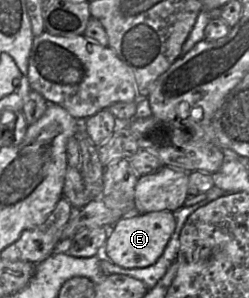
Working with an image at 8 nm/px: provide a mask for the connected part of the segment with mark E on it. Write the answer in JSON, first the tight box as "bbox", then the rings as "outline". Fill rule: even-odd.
{"bbox":[103,211,176,268],"outline":[[[171,211],[140,213],[121,218],[110,228],[103,257],[123,268],[145,268],[157,262],[163,254],[176,228],[176,218]]]}

